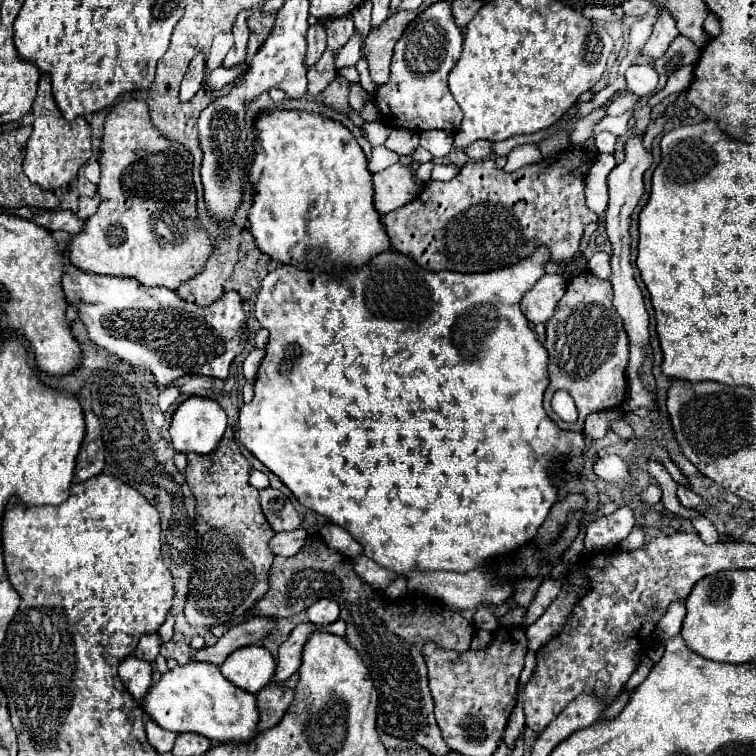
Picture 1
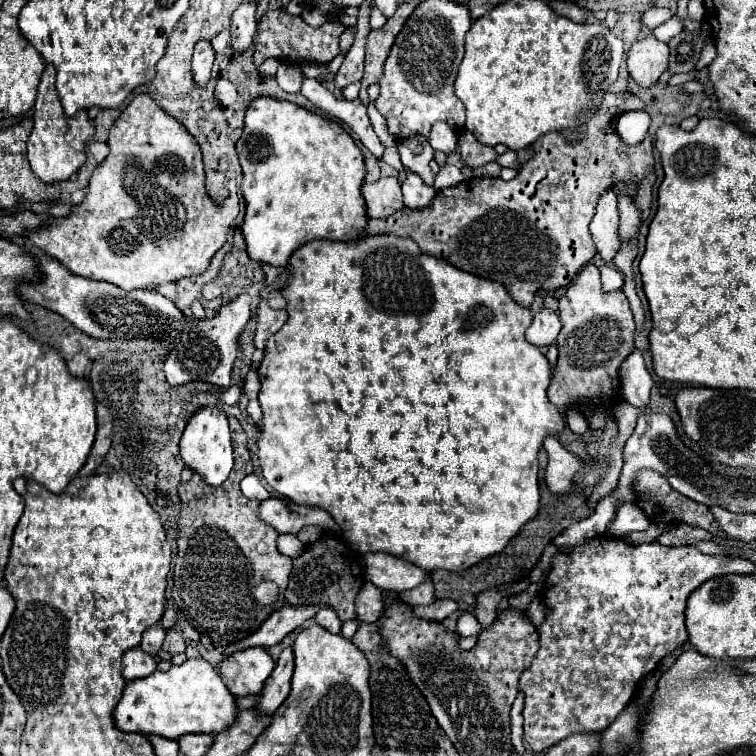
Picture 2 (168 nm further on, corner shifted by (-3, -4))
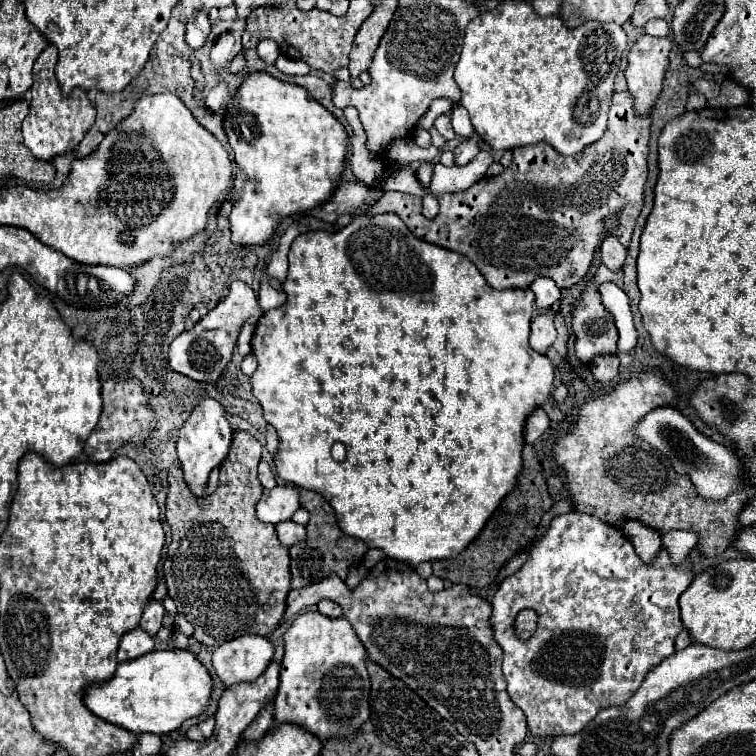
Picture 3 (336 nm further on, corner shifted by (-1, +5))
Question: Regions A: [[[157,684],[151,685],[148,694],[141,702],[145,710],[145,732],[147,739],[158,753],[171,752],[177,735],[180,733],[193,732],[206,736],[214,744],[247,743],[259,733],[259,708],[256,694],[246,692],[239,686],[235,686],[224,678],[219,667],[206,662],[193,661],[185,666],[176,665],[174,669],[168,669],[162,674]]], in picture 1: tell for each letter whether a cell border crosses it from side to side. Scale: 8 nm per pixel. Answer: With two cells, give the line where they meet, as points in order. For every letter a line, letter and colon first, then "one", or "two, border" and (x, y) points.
A: two, border (146, 717), (150, 717), (165, 729), (174, 731), (177, 734)

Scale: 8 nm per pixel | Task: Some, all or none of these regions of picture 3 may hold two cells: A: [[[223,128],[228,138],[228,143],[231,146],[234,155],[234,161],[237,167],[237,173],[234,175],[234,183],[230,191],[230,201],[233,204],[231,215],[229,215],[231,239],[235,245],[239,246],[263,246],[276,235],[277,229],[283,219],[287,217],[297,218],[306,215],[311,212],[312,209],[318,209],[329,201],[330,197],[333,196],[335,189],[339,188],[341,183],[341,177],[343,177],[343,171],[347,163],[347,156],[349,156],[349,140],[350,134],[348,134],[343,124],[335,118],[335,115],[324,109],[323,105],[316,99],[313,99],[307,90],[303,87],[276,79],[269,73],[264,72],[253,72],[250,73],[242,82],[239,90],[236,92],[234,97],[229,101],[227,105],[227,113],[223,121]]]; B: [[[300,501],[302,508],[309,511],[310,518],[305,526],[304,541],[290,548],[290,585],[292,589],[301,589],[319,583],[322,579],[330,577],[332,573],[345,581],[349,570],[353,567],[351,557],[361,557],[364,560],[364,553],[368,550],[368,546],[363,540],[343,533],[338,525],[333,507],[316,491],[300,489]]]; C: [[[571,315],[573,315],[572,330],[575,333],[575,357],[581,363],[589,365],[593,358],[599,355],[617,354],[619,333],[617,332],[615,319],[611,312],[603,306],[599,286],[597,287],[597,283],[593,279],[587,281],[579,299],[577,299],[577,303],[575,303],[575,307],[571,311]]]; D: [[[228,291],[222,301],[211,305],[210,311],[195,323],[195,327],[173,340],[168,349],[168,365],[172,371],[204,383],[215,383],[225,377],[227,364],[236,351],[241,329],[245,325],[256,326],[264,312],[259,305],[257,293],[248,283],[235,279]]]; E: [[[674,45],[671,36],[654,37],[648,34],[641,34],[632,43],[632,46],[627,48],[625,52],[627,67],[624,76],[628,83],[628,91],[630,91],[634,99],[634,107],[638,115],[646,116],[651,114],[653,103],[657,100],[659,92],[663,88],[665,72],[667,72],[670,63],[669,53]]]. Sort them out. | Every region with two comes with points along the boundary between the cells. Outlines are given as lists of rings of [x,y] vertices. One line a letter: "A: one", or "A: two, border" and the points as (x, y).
A: one
B: one
C: one
D: one
E: one

